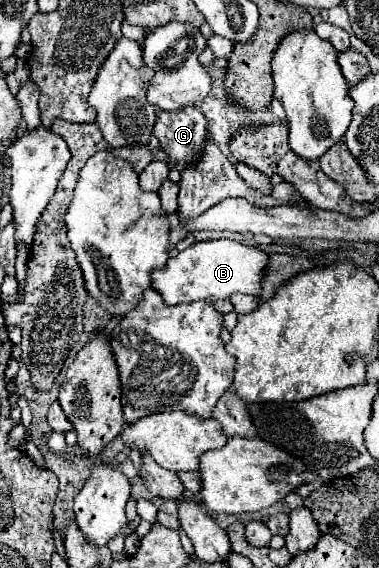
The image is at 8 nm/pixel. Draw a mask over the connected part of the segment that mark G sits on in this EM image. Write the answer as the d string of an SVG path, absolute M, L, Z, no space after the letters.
M186 107L172 113L158 111L154 135L160 139L168 161L184 169L202 157L210 131L206 117L196 107Z

